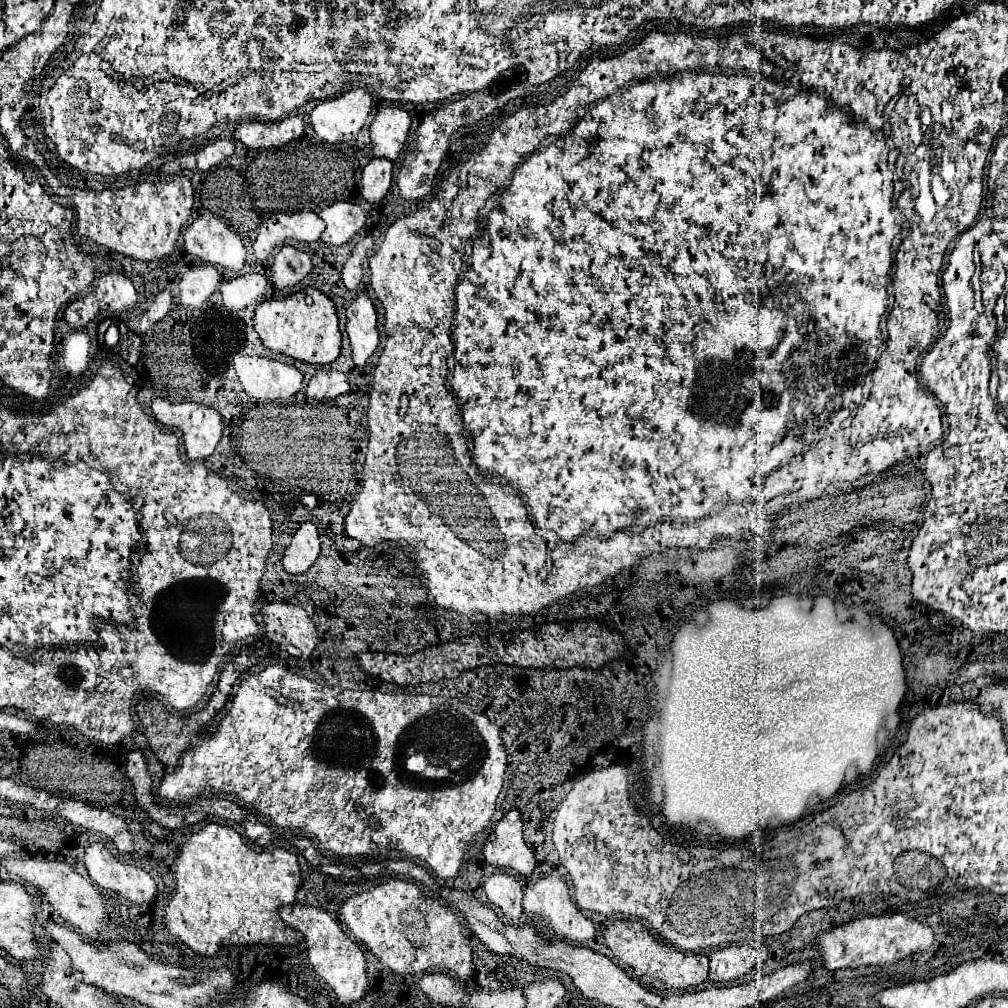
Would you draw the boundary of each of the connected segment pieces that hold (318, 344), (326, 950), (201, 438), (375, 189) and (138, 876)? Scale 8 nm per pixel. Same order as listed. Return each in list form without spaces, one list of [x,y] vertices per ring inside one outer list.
[[[306,287],[286,299],[270,299],[256,307],[254,329],[264,347],[294,357],[310,365],[326,365],[338,359],[342,337],[338,331],[338,315],[330,297],[314,287]]]
[[[286,905],[280,907],[280,917],[286,925],[298,929],[304,935],[306,941],[306,951],[310,965],[322,977],[338,995],[342,1003],[358,1001],[368,985],[368,973],[366,973],[366,961],[362,949],[338,927],[338,923],[322,909],[318,907],[308,907],[308,905]]]
[[[156,397],[152,401],[152,411],[156,421],[160,421],[166,427],[174,427],[182,431],[184,437],[184,445],[186,445],[186,453],[192,461],[196,459],[206,459],[208,455],[212,455],[212,451],[216,449],[218,441],[222,439],[222,415],[218,411],[214,411],[212,407],[206,407],[202,403],[194,403],[194,401],[180,401],[180,403],[172,403],[168,399]]]
[[[372,157],[370,163],[362,169],[360,193],[368,203],[380,203],[390,189],[392,181],[392,163],[388,159]]]
[[[102,843],[86,847],[84,867],[102,889],[116,891],[132,903],[146,903],[156,895],[156,883],[144,869],[120,863]]]

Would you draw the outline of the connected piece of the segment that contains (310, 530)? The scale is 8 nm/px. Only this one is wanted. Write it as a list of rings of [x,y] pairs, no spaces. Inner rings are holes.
[[[304,523],[292,537],[292,543],[288,545],[288,549],[284,551],[284,557],[282,557],[284,571],[290,575],[308,571],[318,559],[318,553],[320,553],[320,539],[318,539],[316,525]]]

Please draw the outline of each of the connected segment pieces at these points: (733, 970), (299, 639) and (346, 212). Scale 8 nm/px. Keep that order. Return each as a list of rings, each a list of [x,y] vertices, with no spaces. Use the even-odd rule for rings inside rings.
[[[730,945],[710,953],[710,973],[712,981],[732,981],[748,973],[756,965],[758,949],[752,945]]]
[[[266,603],[262,607],[264,635],[276,655],[290,653],[308,659],[318,643],[318,631],[308,613],[292,603]]]
[[[350,201],[334,203],[322,209],[318,215],[326,223],[326,229],[322,233],[322,241],[326,245],[344,245],[366,225],[364,209]]]

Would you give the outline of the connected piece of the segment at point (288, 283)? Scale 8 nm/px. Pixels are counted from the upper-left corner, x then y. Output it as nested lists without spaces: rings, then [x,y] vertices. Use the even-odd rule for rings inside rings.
[[[284,245],[274,259],[274,265],[270,269],[270,279],[272,279],[274,287],[278,287],[278,289],[292,287],[292,285],[300,283],[312,271],[312,267],[314,265],[312,265],[308,253],[298,251],[296,247]]]

